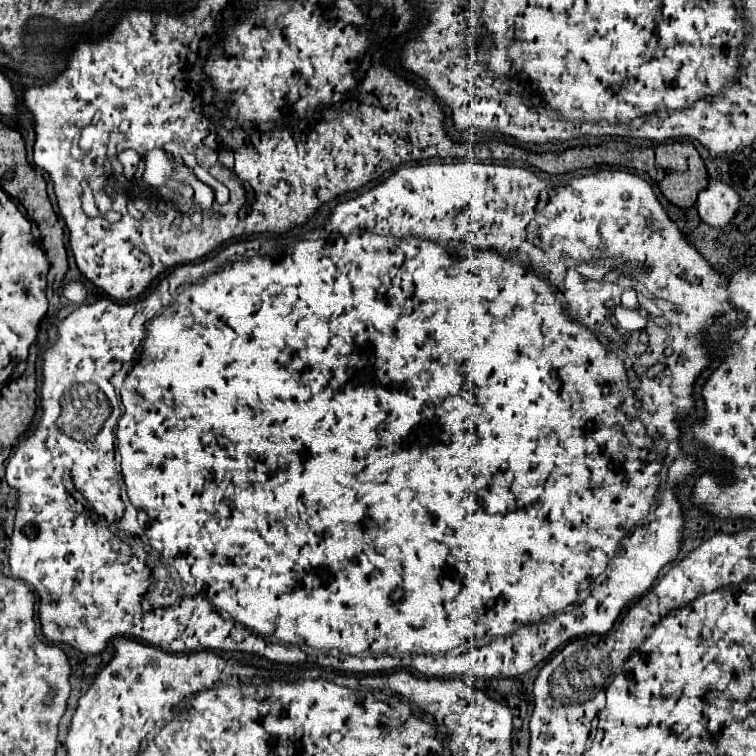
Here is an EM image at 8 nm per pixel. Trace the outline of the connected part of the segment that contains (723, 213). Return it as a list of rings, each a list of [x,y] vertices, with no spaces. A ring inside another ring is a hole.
[[[709,178],[707,188],[699,192],[695,206],[703,222],[723,228],[739,210],[739,194],[719,178]]]

